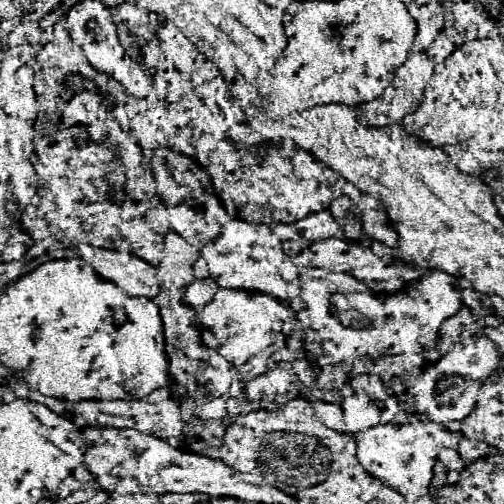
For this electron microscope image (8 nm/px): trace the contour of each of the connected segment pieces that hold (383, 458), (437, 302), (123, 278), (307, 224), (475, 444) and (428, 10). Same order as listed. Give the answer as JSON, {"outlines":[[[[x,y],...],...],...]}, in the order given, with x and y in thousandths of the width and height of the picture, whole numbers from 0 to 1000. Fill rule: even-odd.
{"outlines":[[[[750,839],[702,863],[710,875],[710,915],[738,946],[754,950],[766,966],[790,974],[810,998],[837,986],[857,954],[857,931],[865,919],[869,887],[845,851],[825,851],[821,843],[782,843]]],[[[595,530],[591,558],[595,558],[595,577],[591,585],[583,585],[583,593],[571,593],[571,605],[599,649],[603,688],[623,688],[623,704],[643,700],[643,720],[651,724],[698,720],[702,712],[726,704],[750,708],[786,700],[833,700],[845,688],[861,688],[873,641],[917,609],[905,550],[869,534],[849,534],[833,554],[813,558],[802,573],[774,585],[742,577],[730,562],[702,554],[690,542],[671,542],[635,530]]],[[[159,486],[155,502],[202,554],[230,562],[258,589],[310,589],[317,577],[310,530],[266,506],[179,486]]],[[[643,415],[643,419],[627,419],[623,427],[607,427],[607,435],[595,435],[579,450],[603,478],[627,478],[651,470],[667,454],[667,438],[659,423]]],[[[917,867],[913,879],[909,879],[909,891],[905,891],[917,907],[921,919],[937,919],[940,911],[956,911],[972,899],[972,887],[960,879],[960,875],[940,875],[940,871],[925,871]]],[[[853,2],[845,10],[833,10],[825,22],[825,42],[829,42],[829,69],[821,93],[849,97],[849,89],[881,58],[881,14],[873,10],[873,2]]]]}

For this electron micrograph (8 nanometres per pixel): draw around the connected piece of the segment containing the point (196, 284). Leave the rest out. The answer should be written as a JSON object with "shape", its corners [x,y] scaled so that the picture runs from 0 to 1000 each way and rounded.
{"shape":[[[385,554],[369,573],[365,573],[365,601],[393,617],[405,601],[417,597],[417,589],[429,581],[433,565],[421,554]]]}

